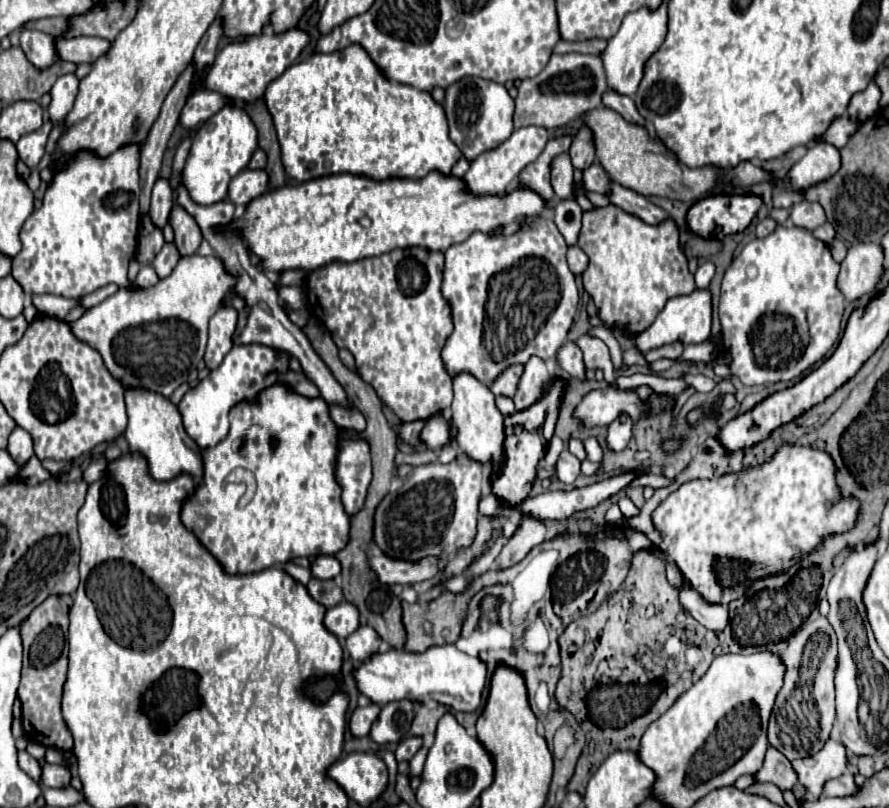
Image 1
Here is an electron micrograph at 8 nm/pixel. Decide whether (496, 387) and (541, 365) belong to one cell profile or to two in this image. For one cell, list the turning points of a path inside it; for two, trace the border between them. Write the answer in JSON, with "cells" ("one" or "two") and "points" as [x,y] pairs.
{"cells":"two","points":[[512,397],[516,394],[520,377],[523,375],[524,365]]}

